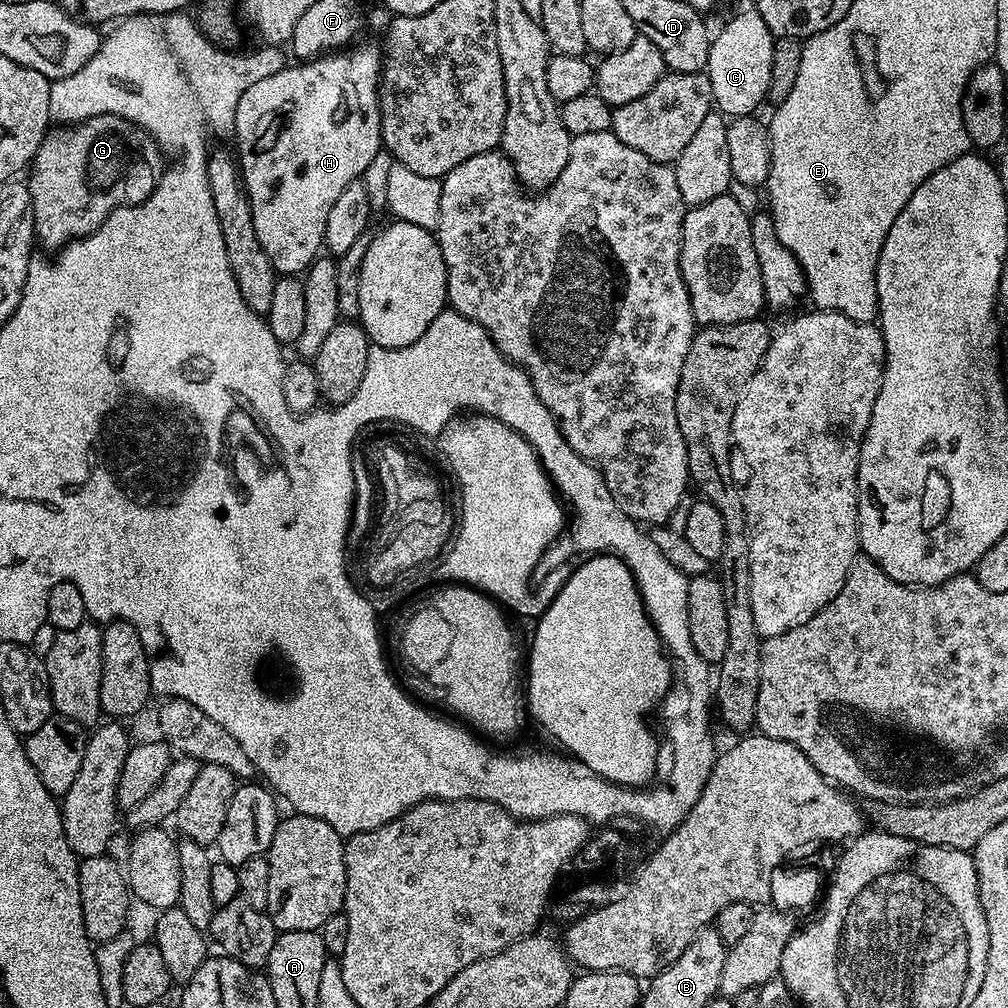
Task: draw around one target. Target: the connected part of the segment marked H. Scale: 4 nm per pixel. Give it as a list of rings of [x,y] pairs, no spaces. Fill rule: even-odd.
[[[364,44],[352,53],[348,50],[330,51],[307,62],[296,62],[293,66],[284,67],[280,73],[271,74],[260,82],[255,82],[239,99],[234,140],[236,140],[235,155],[238,157],[240,175],[244,181],[244,191],[252,207],[254,218],[254,234],[258,234],[258,242],[262,250],[266,250],[266,258],[270,258],[273,268],[280,274],[300,274],[307,269],[313,260],[321,255],[326,230],[326,218],[330,214],[330,206],[334,206],[338,194],[350,186],[350,182],[361,179],[364,171],[376,160],[376,155],[382,152],[380,138],[380,69],[382,67],[382,52],[379,47]]]

